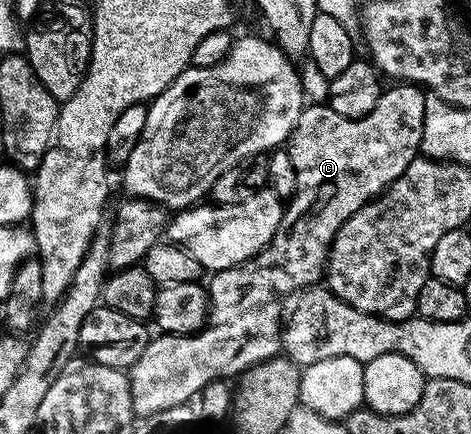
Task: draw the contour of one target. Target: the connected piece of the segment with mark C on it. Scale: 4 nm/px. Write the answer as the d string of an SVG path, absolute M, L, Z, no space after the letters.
M395 82L390 85L383 93L381 98L377 98L377 106L373 106L373 110L369 110L369 114L365 114L361 118L354 120L353 118L345 118L341 114L337 114L326 104L308 103L304 107L303 112L297 118L297 126L291 131L291 135L287 138L285 150L289 154L289 158L293 158L293 170L297 170L297 186L295 193L286 201L283 217L277 226L277 230L273 234L273 238L265 247L258 252L252 260L246 260L243 264L238 264L232 268L226 268L220 272L214 273L210 277L209 283L209 315L207 323L200 328L198 332L193 332L189 336L169 336L159 334L148 343L147 349L141 354L141 358L137 358L137 362L131 365L127 381L129 382L129 390L132 392L132 408L136 417L151 416L158 417L160 412L169 410L173 406L181 406L188 402L194 401L199 395L199 391L205 386L209 386L209 382L221 380L224 378L238 377L240 372L246 368L252 368L255 364L259 364L262 360L269 360L273 356L280 355L281 352L281 316L279 320L279 300L275 296L287 296L298 294L308 288L314 288L324 279L327 271L327 255L331 252L331 243L335 240L337 230L341 230L341 226L349 218L353 218L353 214L357 214L357 210L361 210L370 200L380 196L394 180L401 178L401 174L405 174L405 170L409 166L409 162L413 162L421 152L421 134L425 126L425 102L428 93L422 87L416 86L410 82Z

